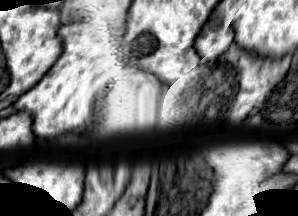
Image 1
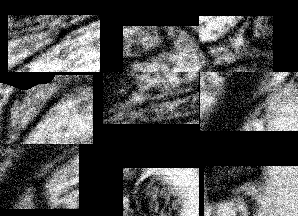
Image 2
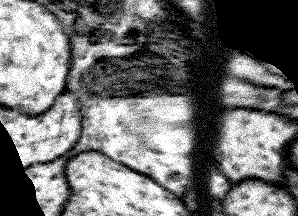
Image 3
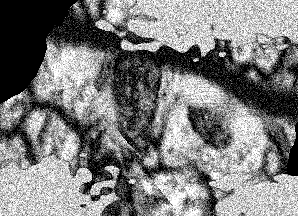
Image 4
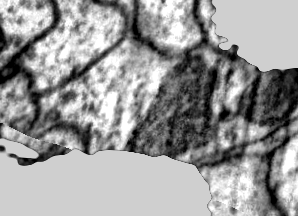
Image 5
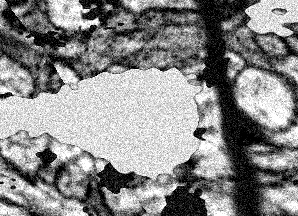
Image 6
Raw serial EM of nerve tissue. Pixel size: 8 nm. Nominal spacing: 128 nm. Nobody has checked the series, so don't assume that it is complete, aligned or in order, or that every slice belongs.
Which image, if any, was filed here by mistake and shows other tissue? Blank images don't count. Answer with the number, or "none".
6

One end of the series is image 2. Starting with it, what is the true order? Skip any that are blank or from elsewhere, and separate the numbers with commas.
2, 4, 1, 5, 3

